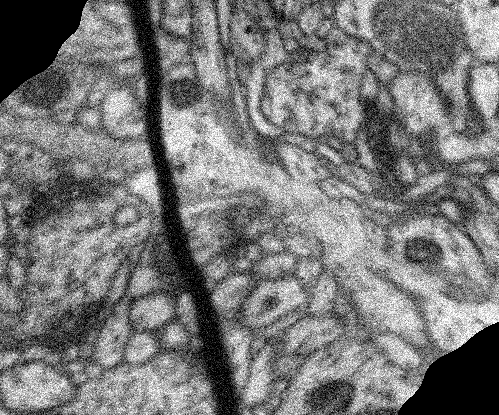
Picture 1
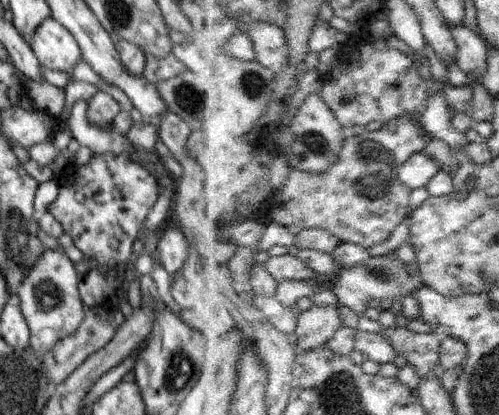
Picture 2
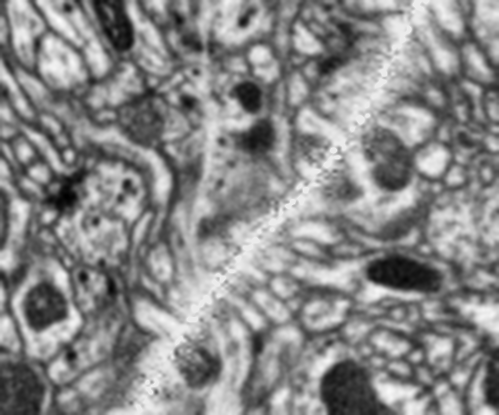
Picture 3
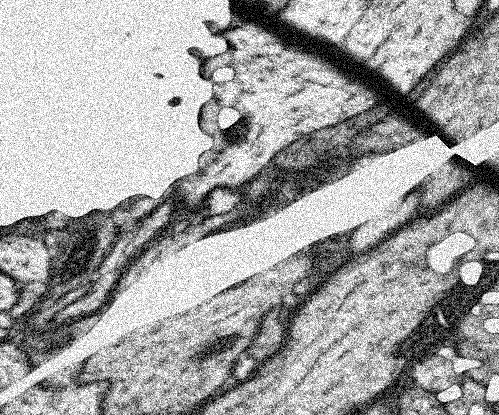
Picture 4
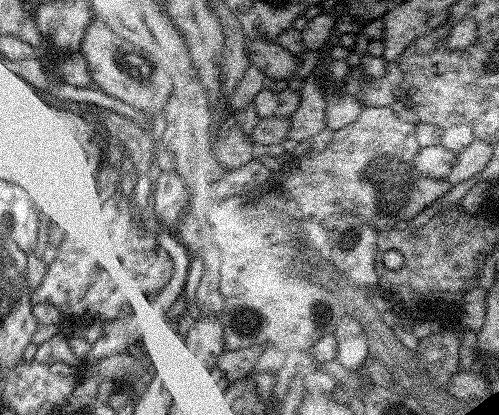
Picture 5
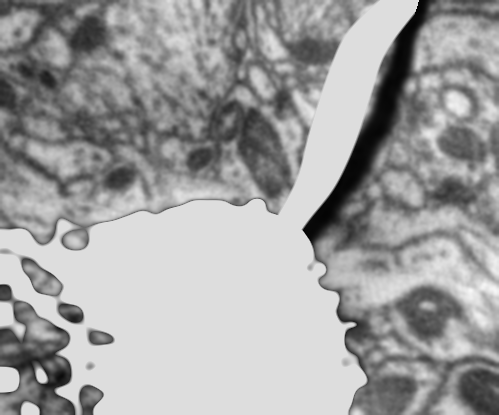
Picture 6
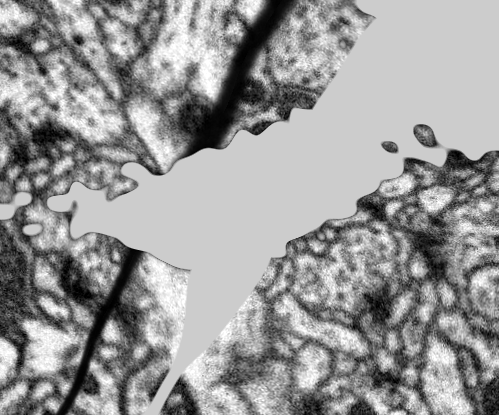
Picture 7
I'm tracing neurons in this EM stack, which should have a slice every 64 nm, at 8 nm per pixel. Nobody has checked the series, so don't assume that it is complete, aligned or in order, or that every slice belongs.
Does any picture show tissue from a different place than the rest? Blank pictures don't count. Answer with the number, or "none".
4

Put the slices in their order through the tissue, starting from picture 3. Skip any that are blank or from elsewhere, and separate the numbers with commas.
3, 2, 5, 1, 7, 6

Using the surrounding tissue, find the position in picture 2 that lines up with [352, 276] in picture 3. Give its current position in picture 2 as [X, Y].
[345, 280]

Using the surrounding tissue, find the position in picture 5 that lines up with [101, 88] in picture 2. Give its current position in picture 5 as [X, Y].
[138, 387]

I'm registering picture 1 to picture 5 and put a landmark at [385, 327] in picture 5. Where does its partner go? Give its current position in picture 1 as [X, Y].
[94, 160]

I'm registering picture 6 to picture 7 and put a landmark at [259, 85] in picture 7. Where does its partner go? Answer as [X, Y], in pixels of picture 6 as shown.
[203, 146]

